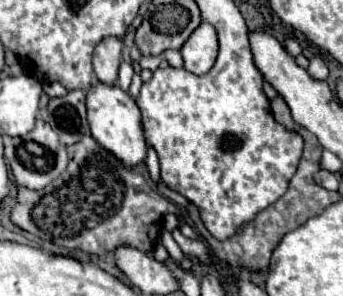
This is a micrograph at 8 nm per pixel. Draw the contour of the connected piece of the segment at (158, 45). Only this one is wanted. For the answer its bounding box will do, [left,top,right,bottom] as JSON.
[138,29,182,55]

